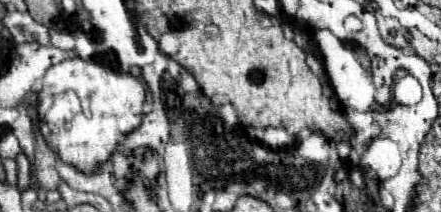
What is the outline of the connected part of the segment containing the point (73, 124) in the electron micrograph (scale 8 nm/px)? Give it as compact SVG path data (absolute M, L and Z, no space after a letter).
M80 57L66 59L52 65L42 77L38 93L40 133L64 163L92 171L96 165L110 159L126 131L140 125L142 105L144 85L140 79Z

